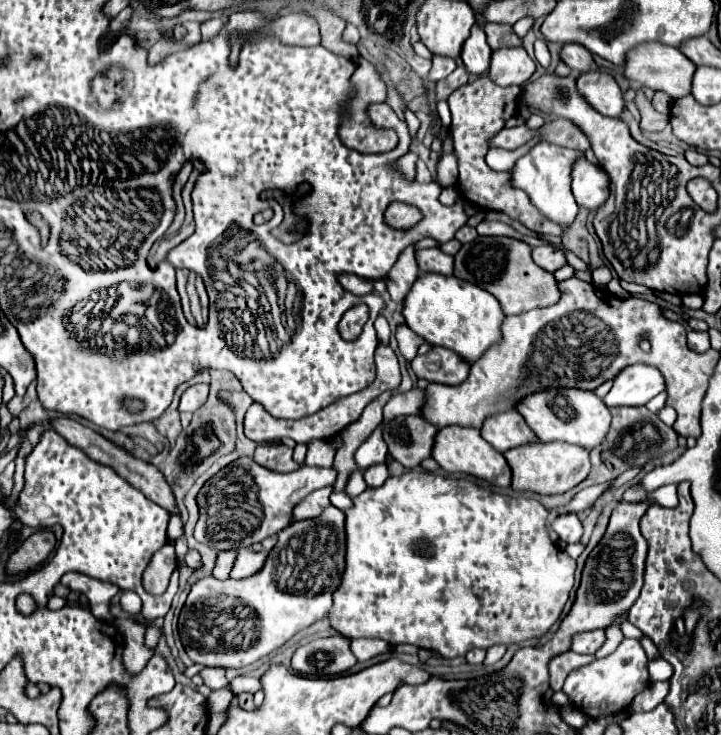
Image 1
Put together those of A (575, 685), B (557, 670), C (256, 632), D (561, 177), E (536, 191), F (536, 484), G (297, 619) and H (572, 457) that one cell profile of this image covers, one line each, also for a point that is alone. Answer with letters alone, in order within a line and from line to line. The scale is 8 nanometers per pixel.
A
B
C G
D E
F H

